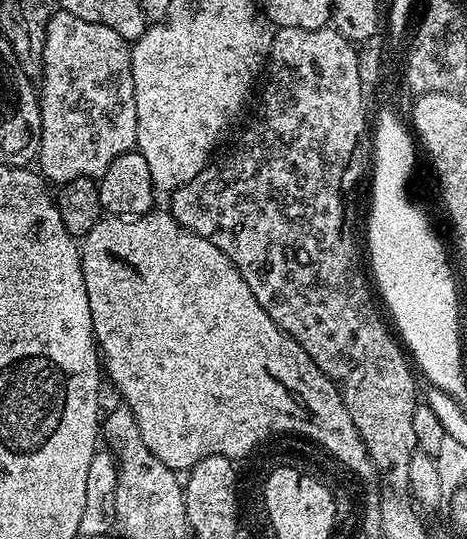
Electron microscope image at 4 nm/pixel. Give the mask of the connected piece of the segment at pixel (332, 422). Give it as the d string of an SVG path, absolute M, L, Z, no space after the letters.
M154 209L148 211L146 215L132 217L109 215L101 218L80 240L79 250L87 301L91 309L93 338L103 356L104 372L107 374L108 382L110 379L117 386L118 393L125 398L122 399L124 406L128 407L135 417L147 449L151 449L151 453L155 453L155 457L159 457L163 465L167 465L172 471L184 473L187 465L193 463L193 460L203 453L220 451L225 454L241 454L254 443L254 440L257 440L258 436L268 440L272 436L272 431L284 433L286 429L292 428L333 439L338 451L345 453L349 466L357 468L358 480L365 481L375 474L373 462L363 445L362 438L359 437L359 432L355 432L349 415L345 413L343 399L337 386L332 382L325 382L325 379L322 379L323 369L319 369L319 365L315 365L315 361L307 357L305 350L287 333L280 331L275 321L271 321L271 317L267 317L263 305L255 301L255 293L247 289L247 281L243 281L239 269L235 269L235 265L229 260L227 253L223 253L223 249L215 249L211 241L179 225L168 210Z

